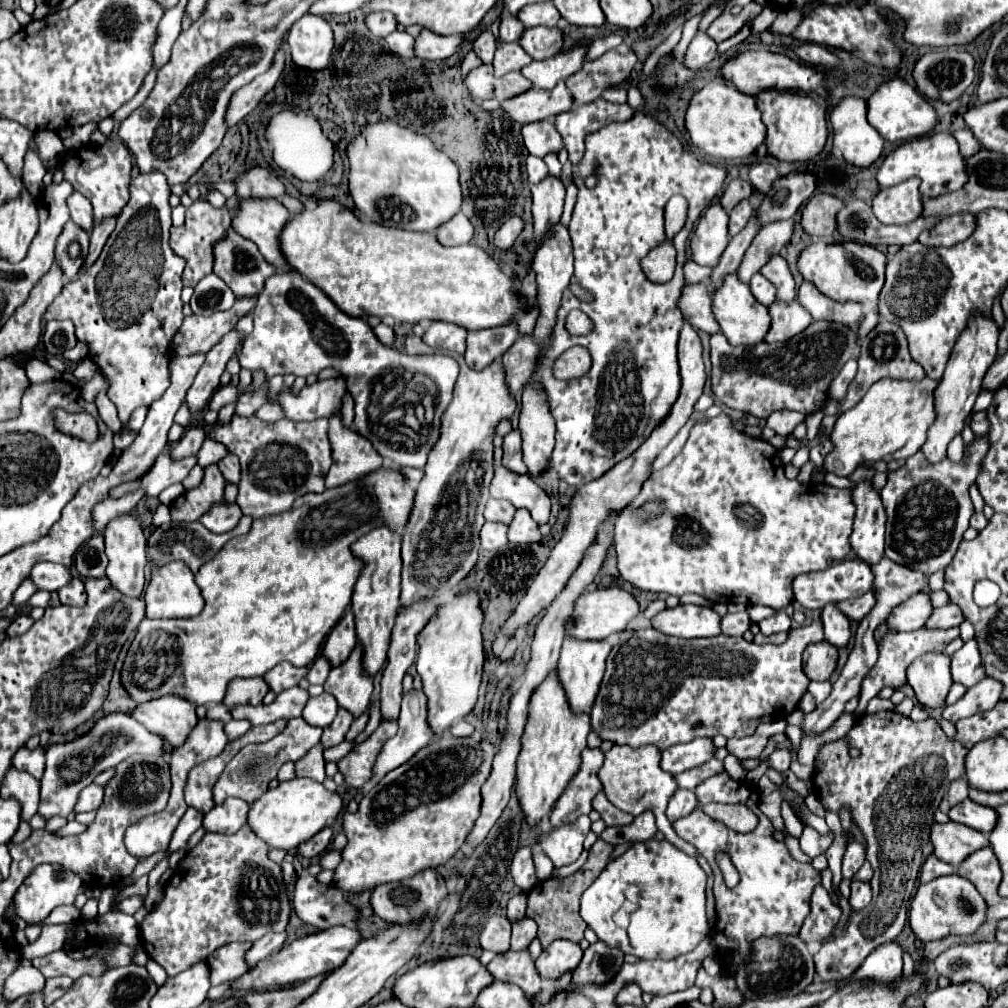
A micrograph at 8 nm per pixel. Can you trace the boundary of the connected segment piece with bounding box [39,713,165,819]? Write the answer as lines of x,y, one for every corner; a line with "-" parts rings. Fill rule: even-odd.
109,713
97,719
95,725
85,735
75,737
73,741
53,743
47,747
47,767
41,779
39,813
45,819
49,819
51,815
67,817
75,809
81,789
93,783
93,779
99,773
103,773
105,769
117,767
117,763
137,753
139,755
165,755
163,747
165,747
165,739
159,739
159,735
149,733
129,713
-
67,759
71,759
71,763
67,763
-
75,761
81,761
81,763
75,765

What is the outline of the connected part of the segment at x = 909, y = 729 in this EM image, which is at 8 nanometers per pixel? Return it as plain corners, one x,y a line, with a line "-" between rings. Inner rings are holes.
895,711
873,713
873,715
865,713
855,721
853,729
847,733
845,739
821,747
817,755
817,761
821,765
813,777
815,791
819,793
821,803
833,813
837,813
839,807
845,803
851,807
853,821
861,827
867,839
867,861
871,863
875,875
871,879
873,901
869,903
869,907
863,907
861,911
857,911
857,915
851,915
847,931
831,939
829,943
823,943
819,953
813,955
815,973
819,981
823,983
835,981
837,985
841,985
845,979
849,979
849,975
853,975
853,971
857,971
857,967
861,967
865,957
877,945
893,941
901,933
907,919
909,899
913,897
917,889
919,867
923,865
923,859
925,859
923,847
929,841
929,827
933,823
933,815
949,783
965,775
965,755
967,755
967,749
961,747
957,741
949,739
933,717
925,721
913,721
909,717
901,717
-
847,745
857,747
859,757
851,757
847,751

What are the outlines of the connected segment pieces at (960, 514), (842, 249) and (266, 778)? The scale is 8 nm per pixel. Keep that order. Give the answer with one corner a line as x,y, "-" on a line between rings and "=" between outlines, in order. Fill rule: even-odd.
975,437
975,443
969,447
967,463
953,465
949,459
943,459
941,463
931,465
919,451
917,455
909,457
901,469
889,473
887,485
881,489
881,499
887,511
887,557
923,573
935,573
951,563
963,531
969,527
969,517
973,515
973,503
967,489
971,483
975,483
979,463
987,449
987,439
=
811,243
797,259
797,269
803,279
809,279
823,295
837,301
877,301
885,281
885,253
861,243
=
297,717
297,719
289,719
287,727
271,741
243,747
231,759
231,763
225,767
223,775
219,777
217,785
213,787
215,803
223,803
227,797
239,797
239,799
245,799
249,803
257,801
267,791
269,781
277,779
277,771
281,769
281,765
285,765
287,761
293,761
293,763
299,761
303,755
307,755
307,751
311,747
315,747
319,743
319,739
321,739
321,729
309,727
309,723
305,723
303,717

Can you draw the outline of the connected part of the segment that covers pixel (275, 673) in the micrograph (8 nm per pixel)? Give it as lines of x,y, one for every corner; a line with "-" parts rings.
279,663
277,667
273,667
273,671
267,671
263,675
265,683
269,683
269,689
273,693
281,693
285,689
295,687
307,673
307,667
295,667
291,663

